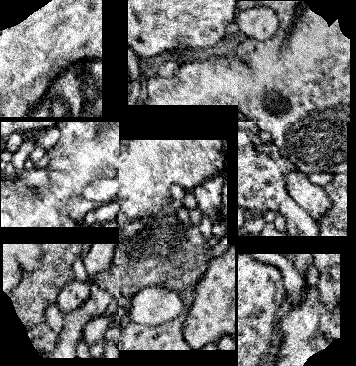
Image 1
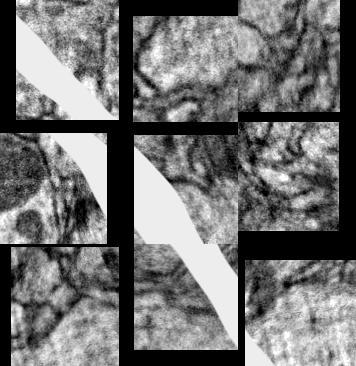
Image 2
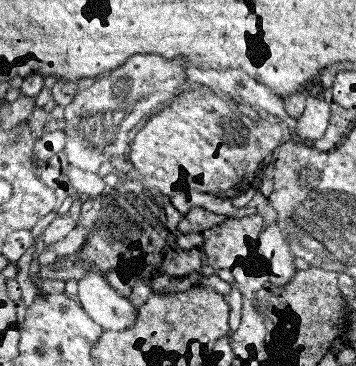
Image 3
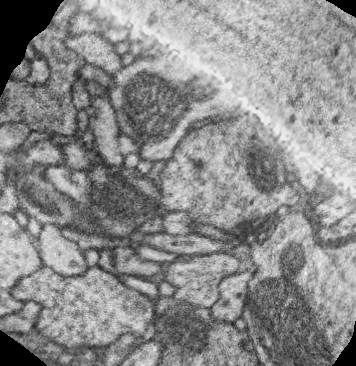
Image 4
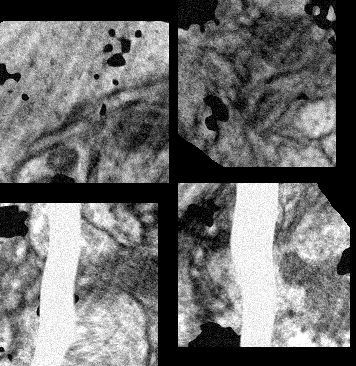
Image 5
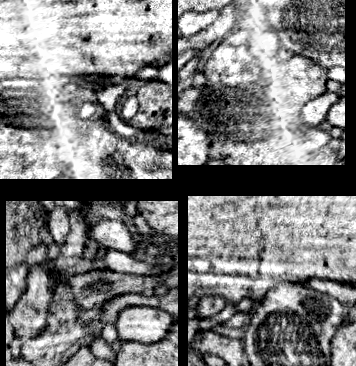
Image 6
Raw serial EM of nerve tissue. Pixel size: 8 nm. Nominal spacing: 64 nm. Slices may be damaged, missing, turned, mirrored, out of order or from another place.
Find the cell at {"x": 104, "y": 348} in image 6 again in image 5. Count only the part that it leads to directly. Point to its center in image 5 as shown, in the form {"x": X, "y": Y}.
{"x": 277, "y": 139}

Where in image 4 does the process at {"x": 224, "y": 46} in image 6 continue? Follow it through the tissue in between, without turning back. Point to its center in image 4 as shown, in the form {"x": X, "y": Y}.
{"x": 197, "y": 276}

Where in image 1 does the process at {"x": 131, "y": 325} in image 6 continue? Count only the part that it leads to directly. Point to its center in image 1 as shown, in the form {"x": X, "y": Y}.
{"x": 156, "y": 304}

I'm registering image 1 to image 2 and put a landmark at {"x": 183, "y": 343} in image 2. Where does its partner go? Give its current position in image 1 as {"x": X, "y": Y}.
{"x": 80, "y": 33}

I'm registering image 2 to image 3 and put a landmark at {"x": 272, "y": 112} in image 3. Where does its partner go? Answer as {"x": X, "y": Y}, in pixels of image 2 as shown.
{"x": 86, "y": 283}

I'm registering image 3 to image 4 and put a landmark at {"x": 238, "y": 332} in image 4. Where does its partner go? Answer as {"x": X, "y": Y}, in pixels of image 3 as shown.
{"x": 306, "y": 272}

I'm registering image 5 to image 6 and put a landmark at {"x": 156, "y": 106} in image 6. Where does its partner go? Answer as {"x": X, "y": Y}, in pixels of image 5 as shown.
{"x": 296, "y": 197}

